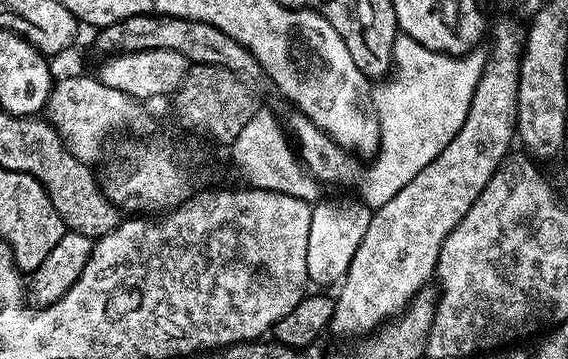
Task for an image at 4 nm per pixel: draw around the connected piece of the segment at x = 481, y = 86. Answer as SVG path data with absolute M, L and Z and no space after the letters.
M501 19L494 27L492 24L491 35L492 31L493 48L487 51L485 68L475 85L473 100L469 103L463 125L457 130L453 140L442 149L439 157L435 157L435 161L427 165L427 169L419 169L412 181L403 185L403 189L399 189L399 193L395 193L395 197L387 201L387 205L374 210L371 225L367 225L367 234L363 237L359 249L355 249L355 257L340 284L341 292L336 292L332 334L353 335L352 337L370 335L382 323L388 323L396 315L400 315L424 287L430 286L437 270L443 241L447 241L455 225L459 225L459 221L469 212L473 202L483 193L487 181L491 181L493 174L510 154L509 146L515 143L517 134L519 69L521 52L525 49L526 28L520 27L513 19Z

